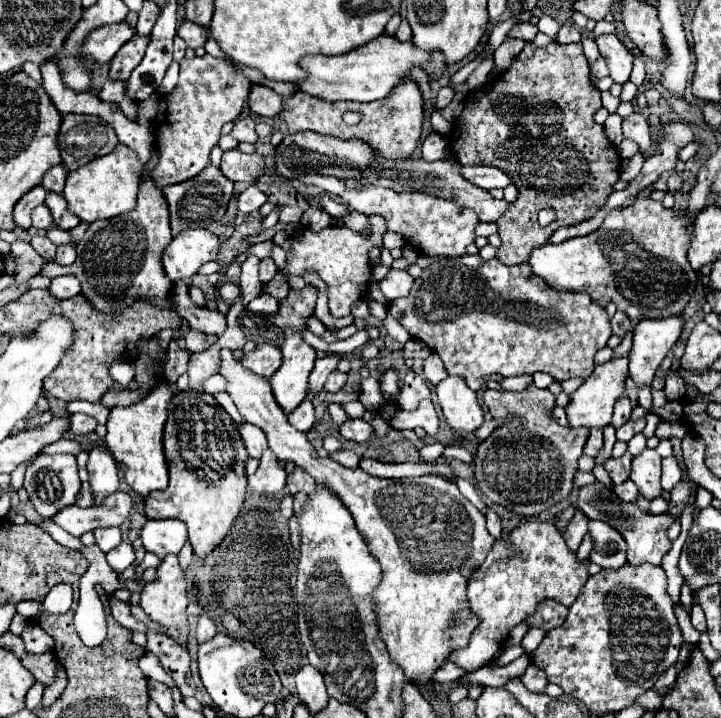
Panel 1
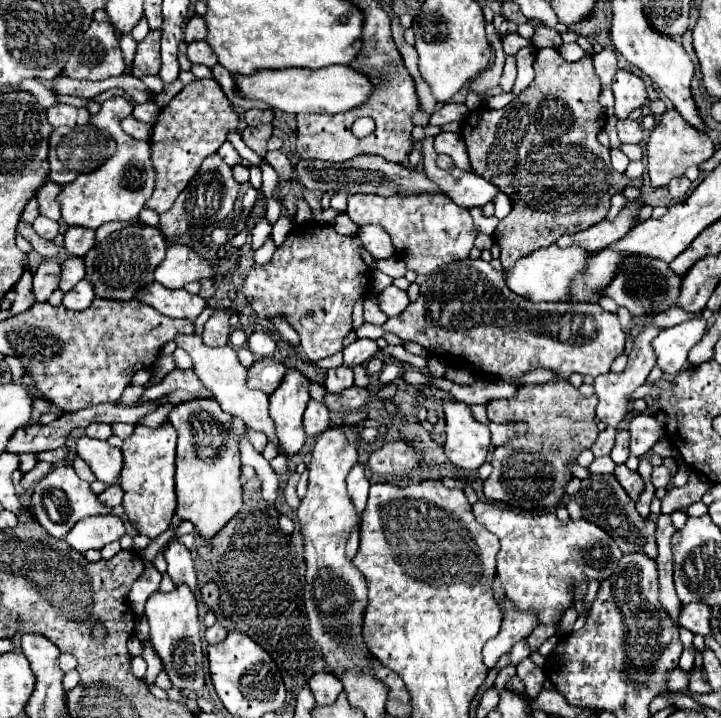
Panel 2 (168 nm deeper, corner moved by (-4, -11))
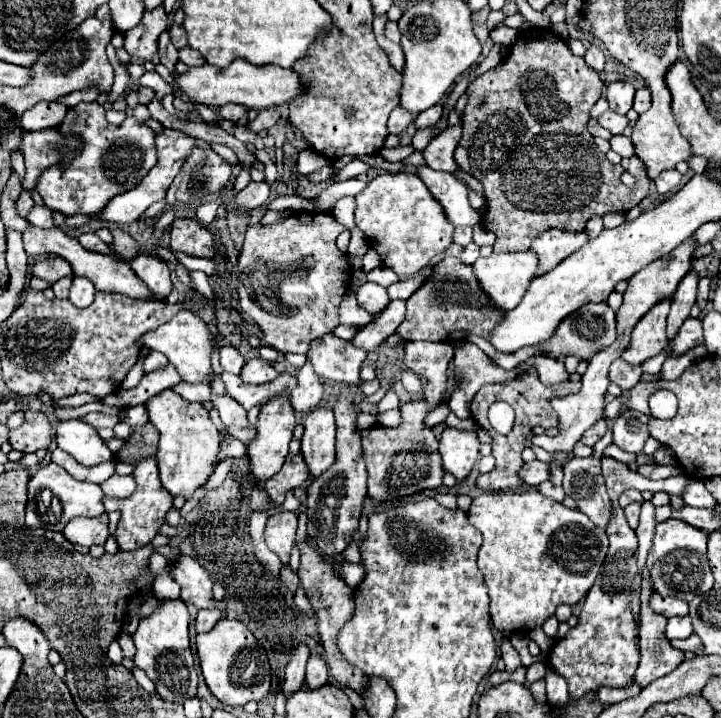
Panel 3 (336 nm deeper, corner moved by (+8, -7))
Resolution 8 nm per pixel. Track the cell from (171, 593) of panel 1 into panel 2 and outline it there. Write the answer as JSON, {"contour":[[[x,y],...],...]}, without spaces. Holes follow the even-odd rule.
{"contour":[[[178,584],[172,592],[154,592],[144,608],[144,616],[150,624],[150,642],[156,648],[158,656],[162,658],[162,662],[166,664],[166,672],[168,678],[172,682],[174,688],[178,690],[194,690],[198,692],[204,686],[204,664],[202,664],[202,646],[200,646],[200,626],[198,626],[198,602],[196,596],[192,594],[192,590],[186,584]]]}

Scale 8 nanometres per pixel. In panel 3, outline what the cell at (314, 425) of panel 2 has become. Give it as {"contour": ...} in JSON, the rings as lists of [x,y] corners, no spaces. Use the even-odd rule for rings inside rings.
{"contour":[[[306,362],[304,368],[298,370],[298,376],[296,376],[298,384],[296,388],[292,390],[290,394],[290,400],[292,400],[292,408],[296,412],[310,412],[312,408],[316,408],[322,400],[322,394],[324,394],[324,386],[322,386],[322,378],[314,372],[312,364]]]}

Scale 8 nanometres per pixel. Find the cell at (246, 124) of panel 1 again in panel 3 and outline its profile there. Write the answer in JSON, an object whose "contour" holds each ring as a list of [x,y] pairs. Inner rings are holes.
{"contour":[[[268,108],[268,110],[262,110],[258,112],[258,118],[248,122],[246,126],[254,132],[260,132],[260,130],[268,130],[270,126],[274,126],[276,122],[280,120],[280,110],[278,108]]]}

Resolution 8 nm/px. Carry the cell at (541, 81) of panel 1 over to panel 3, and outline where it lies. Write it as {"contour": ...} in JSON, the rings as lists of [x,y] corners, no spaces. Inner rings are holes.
{"contour":[[[528,28],[528,30],[522,30],[518,34],[520,38],[510,46],[506,58],[492,70],[488,70],[486,74],[478,76],[474,82],[470,82],[468,86],[468,104],[466,104],[466,110],[464,110],[464,118],[462,118],[462,138],[456,146],[456,152],[454,152],[454,158],[456,158],[456,164],[472,174],[476,180],[480,180],[482,188],[484,188],[484,196],[486,196],[486,212],[482,214],[482,226],[488,228],[490,232],[496,232],[496,244],[494,244],[494,252],[522,252],[522,250],[528,250],[532,240],[536,236],[540,236],[542,232],[550,230],[550,228],[558,228],[558,230],[568,230],[568,232],[582,232],[586,228],[586,222],[594,216],[606,216],[608,212],[628,212],[632,210],[634,206],[640,204],[642,198],[648,196],[648,188],[650,188],[650,178],[648,176],[642,176],[642,178],[636,178],[638,180],[638,186],[634,190],[626,188],[622,182],[620,182],[620,176],[624,172],[624,168],[618,164],[610,164],[608,158],[596,148],[594,144],[594,138],[590,136],[590,132],[586,130],[586,122],[590,120],[590,108],[598,102],[598,98],[602,96],[602,90],[604,90],[604,82],[600,78],[600,74],[596,70],[592,70],[584,58],[580,56],[574,56],[570,52],[570,48],[566,46],[564,40],[556,38],[556,34],[552,30],[546,30],[546,28]]]}

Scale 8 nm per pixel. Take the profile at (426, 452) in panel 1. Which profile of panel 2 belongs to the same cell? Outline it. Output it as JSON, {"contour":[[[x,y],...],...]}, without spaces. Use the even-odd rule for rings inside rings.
{"contour":[[[442,400],[446,418],[446,458],[462,468],[476,470],[486,462],[490,448],[490,430],[486,424],[474,420],[472,410],[466,402]]]}

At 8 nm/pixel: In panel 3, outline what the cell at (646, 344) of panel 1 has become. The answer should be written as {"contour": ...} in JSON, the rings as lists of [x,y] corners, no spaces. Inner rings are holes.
{"contour":[[[686,318],[686,322],[682,324],[676,340],[672,340],[672,348],[674,352],[680,356],[686,350],[704,344],[704,334],[702,334],[702,320],[698,318]]]}

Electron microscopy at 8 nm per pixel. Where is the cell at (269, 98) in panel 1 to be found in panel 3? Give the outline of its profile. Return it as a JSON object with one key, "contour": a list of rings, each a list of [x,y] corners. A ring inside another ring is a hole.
{"contour":[[[228,104],[224,108],[218,110],[218,114],[224,118],[224,120],[230,120],[230,122],[240,122],[246,114],[246,108],[240,106],[240,104]]]}

